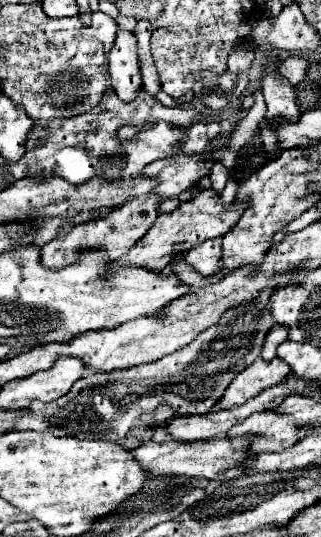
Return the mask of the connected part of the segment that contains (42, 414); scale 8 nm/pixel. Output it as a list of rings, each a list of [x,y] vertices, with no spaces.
[[[276,278],[254,300],[242,302],[226,310],[214,326],[200,332],[190,344],[162,360],[134,366],[120,372],[102,372],[80,378],[72,384],[70,392],[54,402],[32,402],[30,414],[16,422],[16,430],[50,432],[54,436],[76,436],[92,440],[122,440],[134,426],[134,420],[158,406],[168,404],[178,416],[204,414],[214,408],[222,398],[232,378],[248,368],[262,350],[266,334],[274,328],[270,296],[280,286]]]

